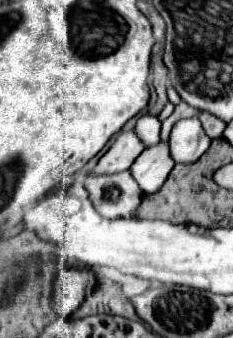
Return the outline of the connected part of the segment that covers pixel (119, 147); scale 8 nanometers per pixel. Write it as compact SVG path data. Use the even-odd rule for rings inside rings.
M123 130L117 134L111 148L101 156L99 164L95 166L95 174L115 174L131 168L135 158L145 150L141 138L137 138L135 130Z

